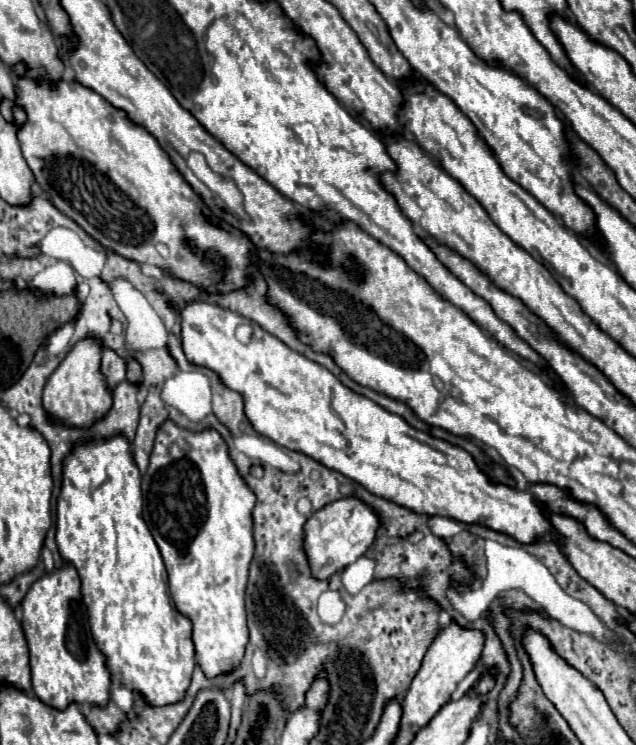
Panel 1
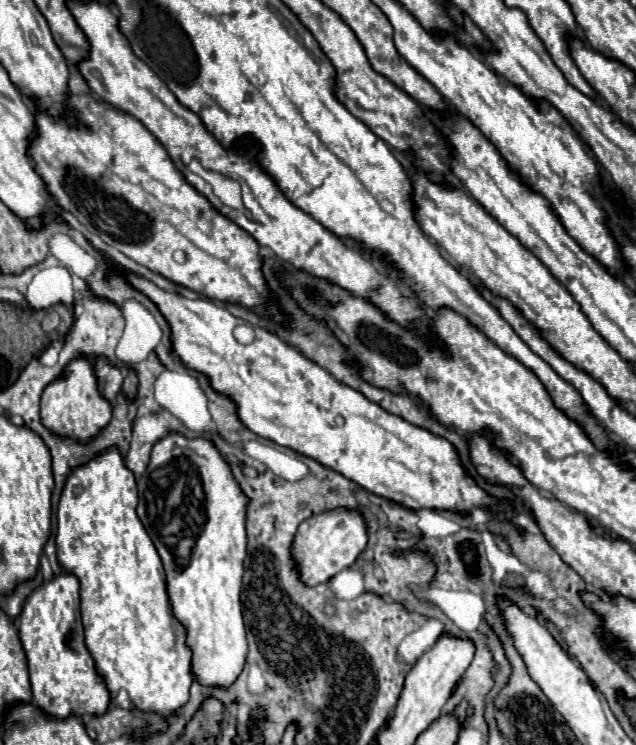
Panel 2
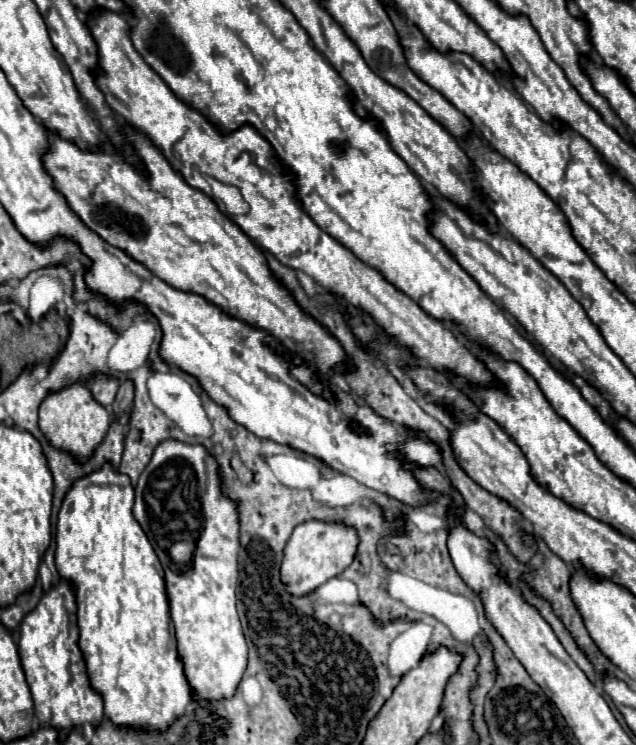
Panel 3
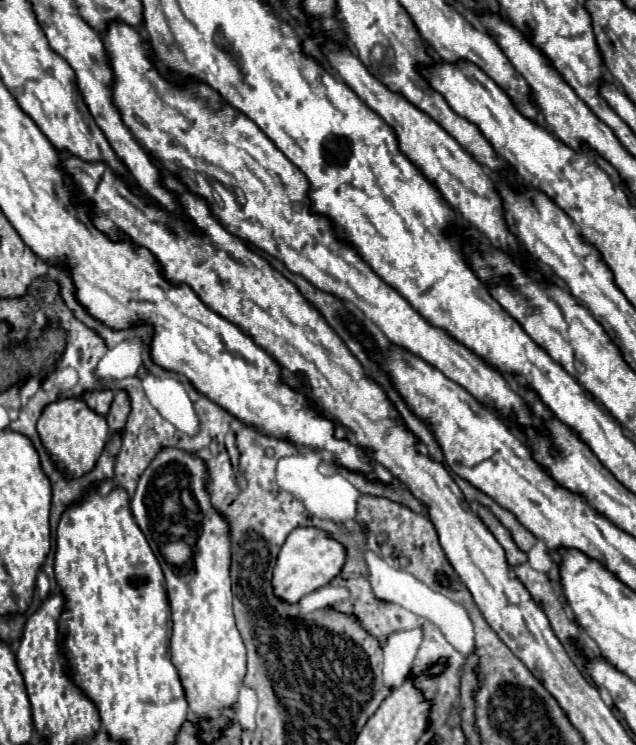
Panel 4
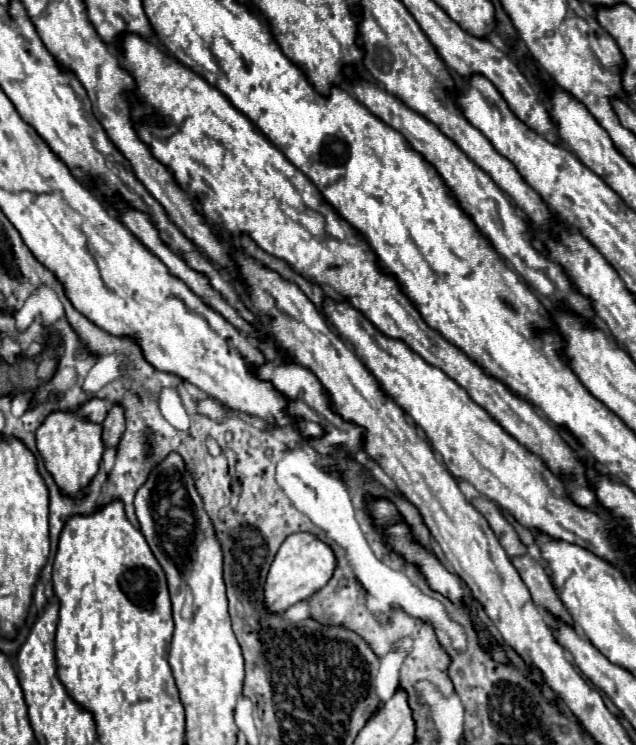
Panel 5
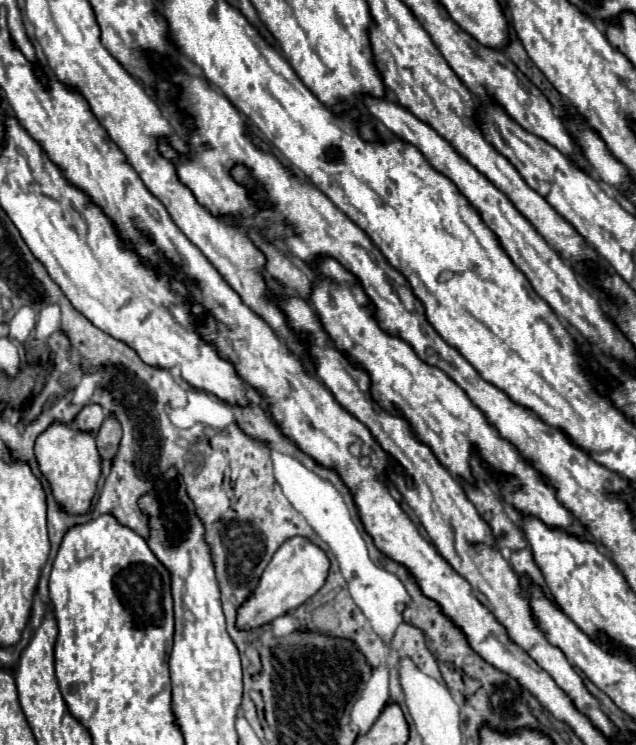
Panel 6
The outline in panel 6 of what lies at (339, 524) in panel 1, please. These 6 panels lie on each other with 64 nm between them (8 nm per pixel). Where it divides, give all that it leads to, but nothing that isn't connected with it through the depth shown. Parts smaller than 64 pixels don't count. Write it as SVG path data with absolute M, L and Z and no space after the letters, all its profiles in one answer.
M302 536L286 540L272 556L268 568L262 572L252 596L248 596L248 600L244 600L244 604L236 610L236 628L254 630L272 622L278 616L296 610L322 588L328 576L328 568L330 568L328 556L310 540Z

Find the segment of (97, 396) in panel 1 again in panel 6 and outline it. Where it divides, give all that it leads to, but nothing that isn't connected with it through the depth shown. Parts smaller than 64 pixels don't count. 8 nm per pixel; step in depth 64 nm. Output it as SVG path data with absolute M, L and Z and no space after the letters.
M56 422L38 436L34 456L60 508L74 516L86 514L90 510L92 498L96 494L96 484L100 478L100 456L96 448L96 438L88 432L80 432L78 428L74 428L74 424Z

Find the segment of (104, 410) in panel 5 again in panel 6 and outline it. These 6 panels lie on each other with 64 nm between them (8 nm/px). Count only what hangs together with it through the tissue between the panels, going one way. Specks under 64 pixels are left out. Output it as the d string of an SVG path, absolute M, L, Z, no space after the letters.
M90 404L90 406L84 406L82 412L76 416L74 424L76 428L84 428L84 432L98 432L102 422L104 422L104 412L98 404Z

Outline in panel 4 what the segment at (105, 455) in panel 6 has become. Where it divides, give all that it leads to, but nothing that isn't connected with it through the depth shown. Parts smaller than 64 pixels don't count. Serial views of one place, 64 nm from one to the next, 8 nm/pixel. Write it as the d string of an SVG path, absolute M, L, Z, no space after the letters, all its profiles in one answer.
M120 390L120 392L114 396L114 402L112 402L112 406L110 406L110 412L106 414L110 434L120 434L120 432L124 430L124 424L126 424L128 412L130 412L128 396L126 396L124 390Z

